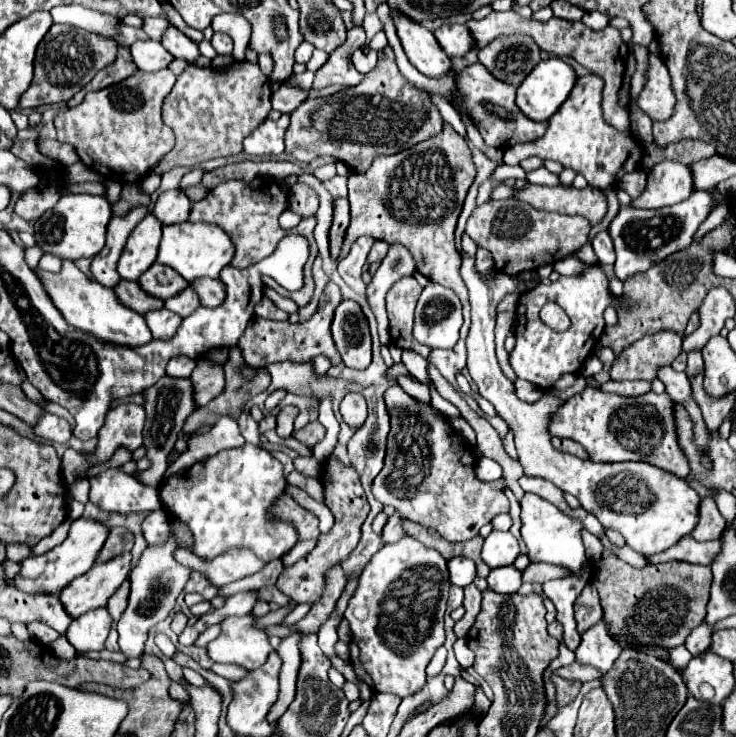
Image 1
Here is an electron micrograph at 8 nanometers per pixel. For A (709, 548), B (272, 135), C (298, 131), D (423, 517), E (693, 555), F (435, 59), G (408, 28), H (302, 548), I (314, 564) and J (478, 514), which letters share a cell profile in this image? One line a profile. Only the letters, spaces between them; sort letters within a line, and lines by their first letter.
A E
B
C
D J
F G
H
I

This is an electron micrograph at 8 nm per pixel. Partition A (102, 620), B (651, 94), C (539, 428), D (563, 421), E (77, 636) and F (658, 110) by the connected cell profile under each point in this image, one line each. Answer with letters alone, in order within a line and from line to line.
A E
B F
C
D

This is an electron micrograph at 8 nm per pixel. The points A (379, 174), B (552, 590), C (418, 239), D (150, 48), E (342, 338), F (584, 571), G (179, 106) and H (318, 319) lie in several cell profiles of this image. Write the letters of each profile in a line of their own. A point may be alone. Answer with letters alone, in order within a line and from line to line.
A C
B F
D
E
G
H

